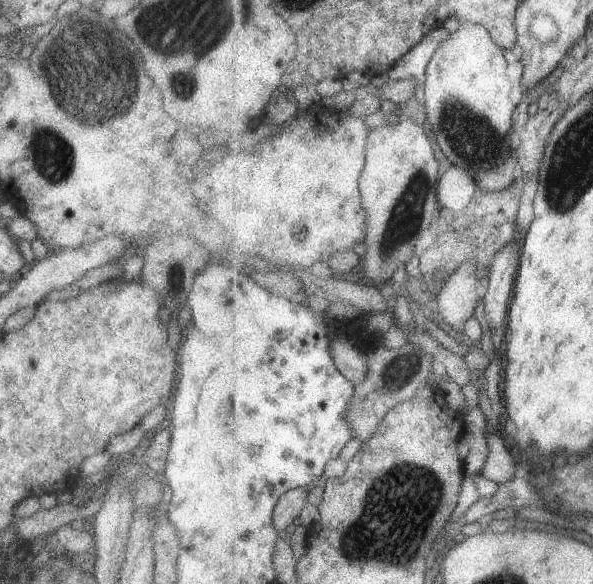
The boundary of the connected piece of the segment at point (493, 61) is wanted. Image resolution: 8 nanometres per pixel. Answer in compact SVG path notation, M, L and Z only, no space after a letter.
M462 24L447 42L439 46L424 78L428 122L443 154L452 164L462 165L467 168L467 172L473 173L477 186L483 192L503 192L525 174L517 160L516 149L511 148L511 140L508 139L513 127L511 116L517 106L511 99L511 92L516 85L507 75L511 57L491 38L487 28L481 24Z

